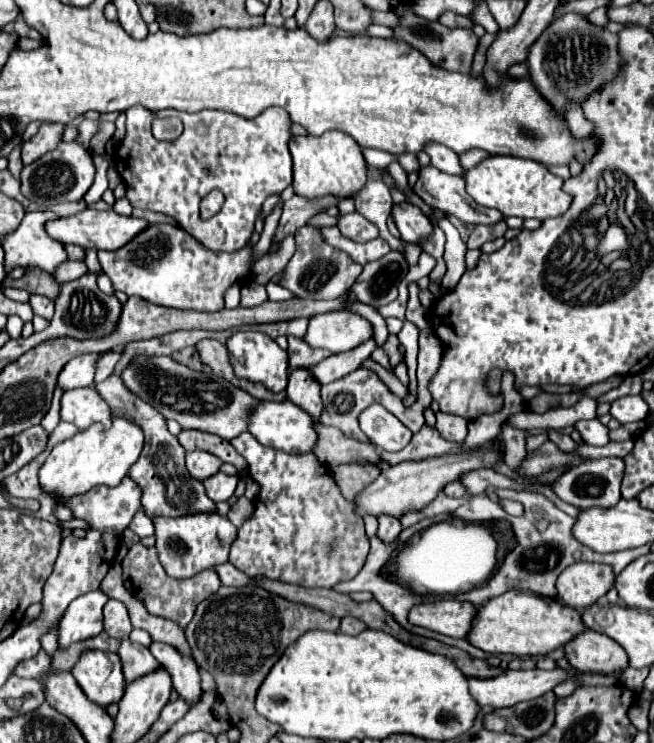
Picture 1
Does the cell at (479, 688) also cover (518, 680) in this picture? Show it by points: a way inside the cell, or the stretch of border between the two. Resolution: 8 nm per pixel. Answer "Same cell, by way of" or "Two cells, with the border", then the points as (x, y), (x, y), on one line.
Same cell, by way of (498, 685)

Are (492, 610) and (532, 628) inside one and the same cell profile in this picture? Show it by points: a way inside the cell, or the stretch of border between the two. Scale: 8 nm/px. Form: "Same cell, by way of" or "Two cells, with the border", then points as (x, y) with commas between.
Same cell, by way of (511, 624)

